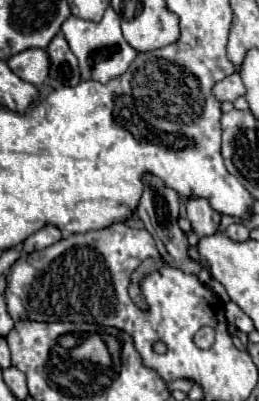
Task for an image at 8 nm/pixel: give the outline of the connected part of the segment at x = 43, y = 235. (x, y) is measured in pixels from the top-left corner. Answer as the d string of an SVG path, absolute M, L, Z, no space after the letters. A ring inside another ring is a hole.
M45 225L43 229L39 229L37 233L29 235L25 241L23 241L23 251L25 253L33 253L33 251L41 251L53 243L57 243L61 239L61 231L55 227L55 225Z

